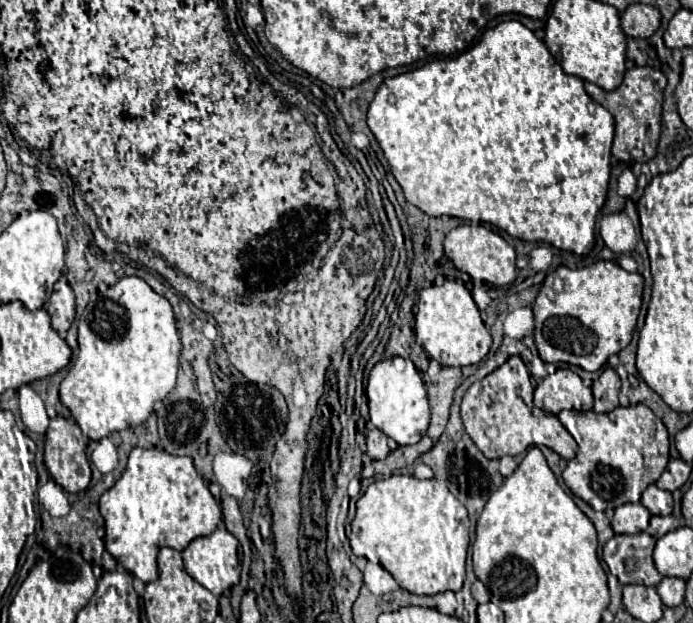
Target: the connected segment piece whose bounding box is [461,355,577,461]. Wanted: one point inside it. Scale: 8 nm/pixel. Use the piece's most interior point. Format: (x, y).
(498, 413)

